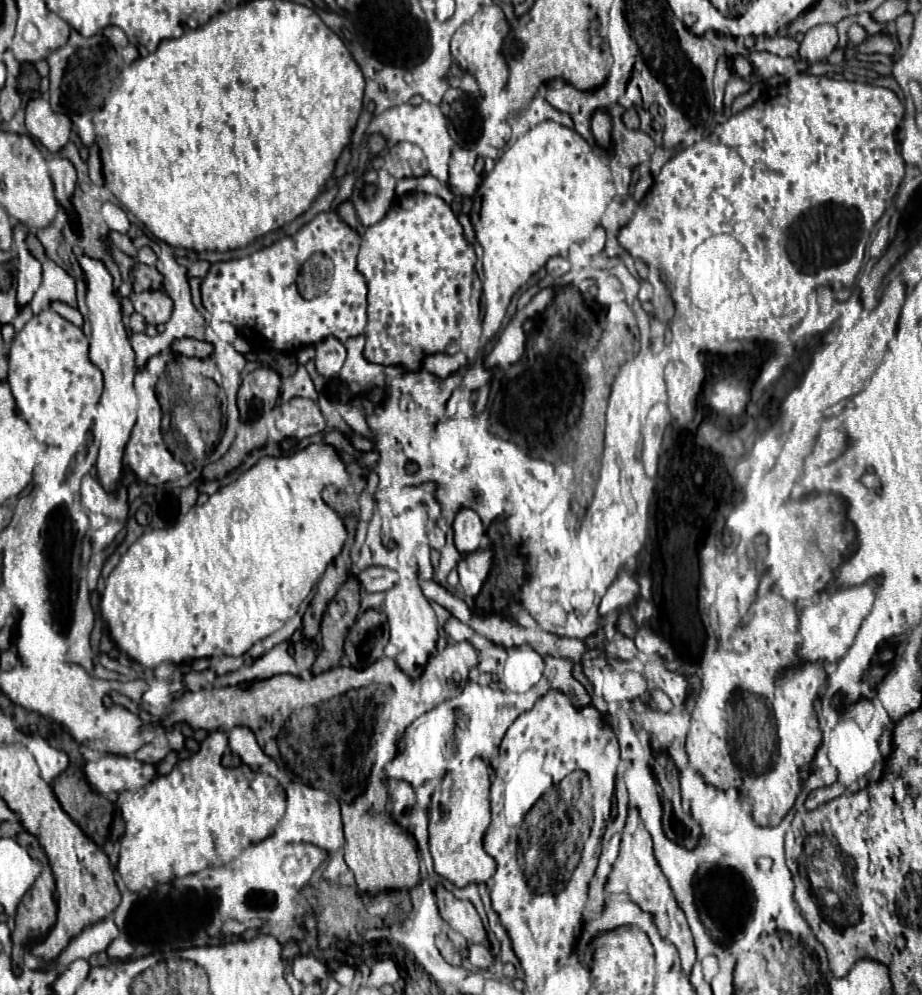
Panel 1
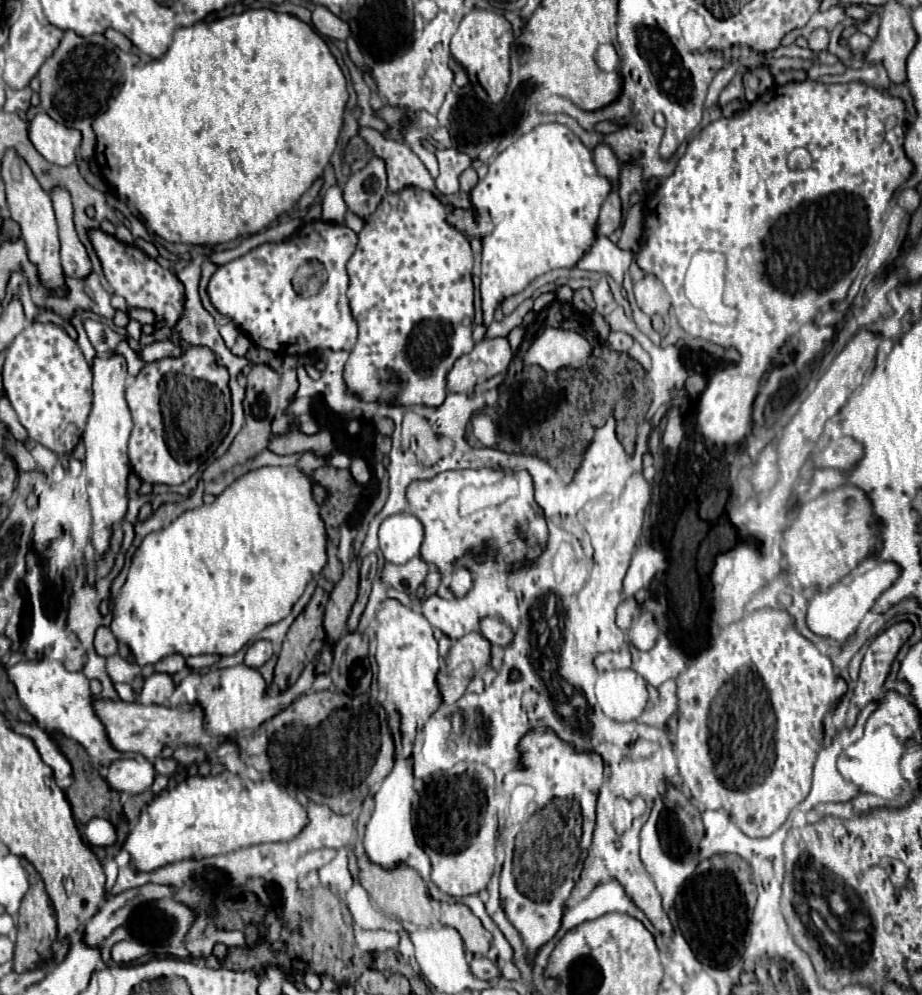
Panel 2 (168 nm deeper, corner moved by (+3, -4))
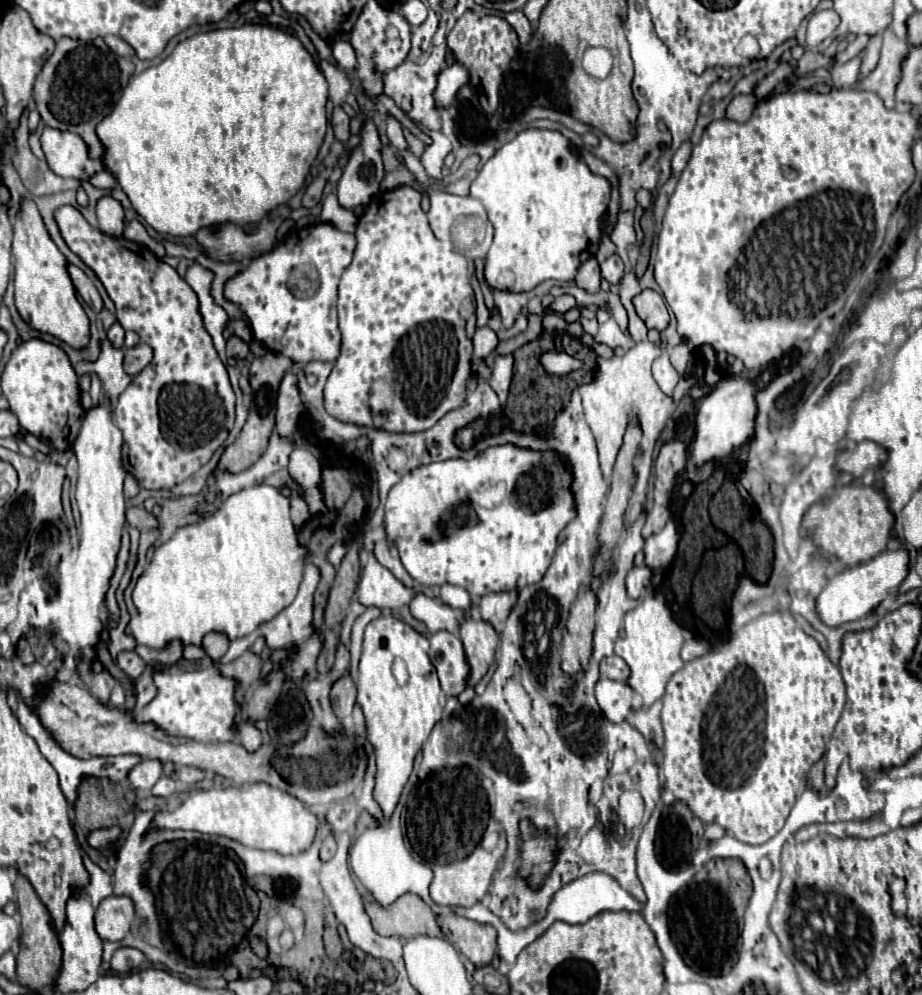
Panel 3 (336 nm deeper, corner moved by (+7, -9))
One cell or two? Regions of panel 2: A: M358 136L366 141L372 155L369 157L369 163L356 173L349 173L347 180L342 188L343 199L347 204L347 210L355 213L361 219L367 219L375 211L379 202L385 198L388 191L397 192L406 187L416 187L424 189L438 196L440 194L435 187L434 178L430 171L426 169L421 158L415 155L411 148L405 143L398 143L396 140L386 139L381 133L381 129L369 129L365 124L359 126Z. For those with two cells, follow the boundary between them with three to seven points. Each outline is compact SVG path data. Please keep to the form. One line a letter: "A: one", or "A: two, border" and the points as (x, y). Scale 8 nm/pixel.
A: two, border (372, 154), (379, 156), (385, 163), (387, 188), (389, 190)

